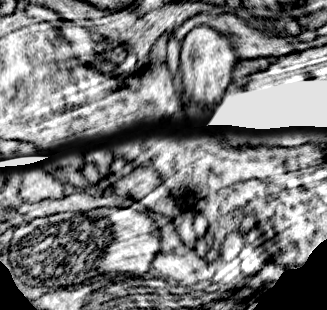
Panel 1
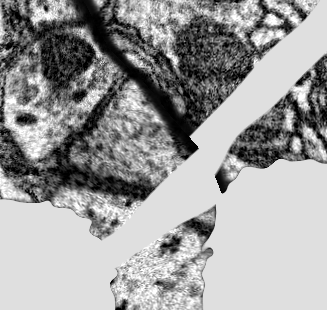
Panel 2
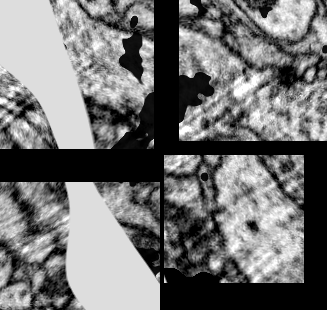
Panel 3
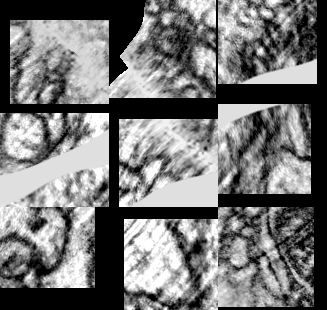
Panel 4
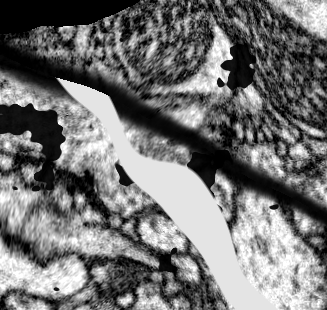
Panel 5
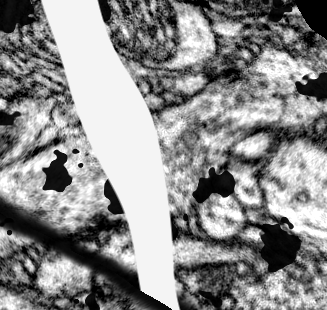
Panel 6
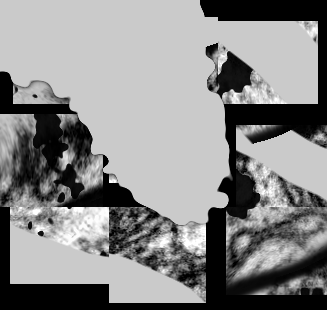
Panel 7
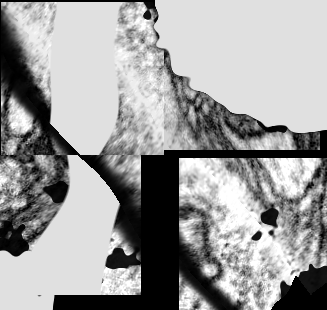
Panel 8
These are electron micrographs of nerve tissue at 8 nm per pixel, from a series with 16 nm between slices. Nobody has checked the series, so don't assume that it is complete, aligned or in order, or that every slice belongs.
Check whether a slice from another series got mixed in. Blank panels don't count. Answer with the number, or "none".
2

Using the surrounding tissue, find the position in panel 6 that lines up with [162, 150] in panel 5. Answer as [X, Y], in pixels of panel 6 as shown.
[184, 164]

